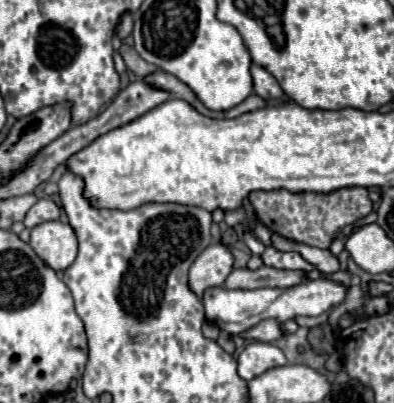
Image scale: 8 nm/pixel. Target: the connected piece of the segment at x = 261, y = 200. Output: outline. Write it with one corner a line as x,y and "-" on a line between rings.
343,187
331,193
291,193
285,189
251,191
249,201
257,219
273,233
319,249
329,249
343,227
353,225
373,211
373,201
369,199
369,191
365,187

